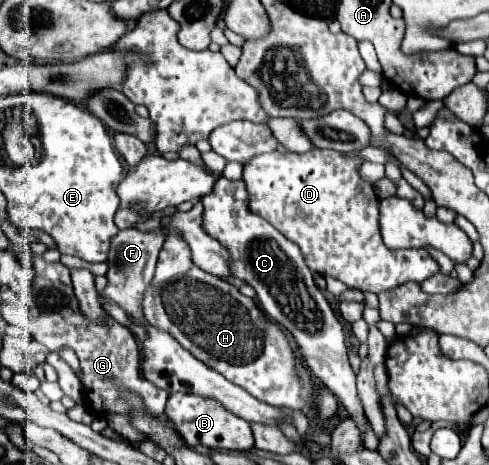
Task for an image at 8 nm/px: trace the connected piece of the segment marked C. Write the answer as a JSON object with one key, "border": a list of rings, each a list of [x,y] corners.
{"border":[[[226,177],[216,179],[216,189],[208,193],[208,197],[202,197],[202,203],[204,229],[210,237],[218,239],[230,251],[234,277],[244,279],[248,285],[252,285],[258,293],[256,297],[262,311],[276,323],[282,323],[294,335],[312,375],[316,375],[338,397],[348,415],[356,421],[362,437],[360,449],[364,449],[368,419],[356,391],[356,375],[348,363],[344,331],[330,303],[316,287],[298,245],[280,235],[280,231],[272,227],[266,219],[250,211],[244,181],[230,181]]]}

